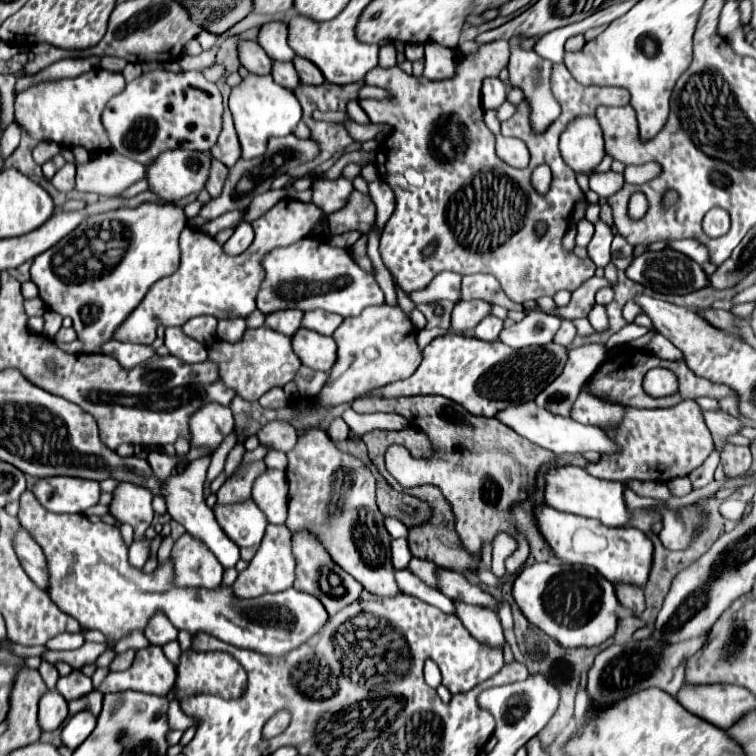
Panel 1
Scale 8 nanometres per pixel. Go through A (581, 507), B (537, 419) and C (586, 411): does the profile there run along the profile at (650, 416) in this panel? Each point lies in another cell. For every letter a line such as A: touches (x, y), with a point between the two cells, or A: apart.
A: touches (604, 478)
B: touches (611, 440)
C: touches (618, 420)

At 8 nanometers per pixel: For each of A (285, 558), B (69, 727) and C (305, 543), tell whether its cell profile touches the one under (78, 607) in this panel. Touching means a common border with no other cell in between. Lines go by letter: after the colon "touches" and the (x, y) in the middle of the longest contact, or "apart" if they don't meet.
A: touches (257, 597)
B: apart
C: touches (314, 597)

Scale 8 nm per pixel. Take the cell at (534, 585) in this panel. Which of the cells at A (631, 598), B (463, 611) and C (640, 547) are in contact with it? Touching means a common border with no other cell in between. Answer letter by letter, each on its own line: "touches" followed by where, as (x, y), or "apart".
A: touches (616, 595)
B: apart
C: touches (586, 565)

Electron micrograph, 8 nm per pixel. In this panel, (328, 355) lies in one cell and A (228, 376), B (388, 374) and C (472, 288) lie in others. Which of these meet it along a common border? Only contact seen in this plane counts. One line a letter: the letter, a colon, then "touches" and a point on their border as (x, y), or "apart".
A: touches (294, 351)
B: touches (336, 352)
C: apart

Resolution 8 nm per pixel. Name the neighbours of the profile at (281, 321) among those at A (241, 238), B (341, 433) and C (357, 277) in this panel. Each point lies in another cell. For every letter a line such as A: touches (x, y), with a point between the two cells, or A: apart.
A: apart
B: apart
C: touches (285, 309)

